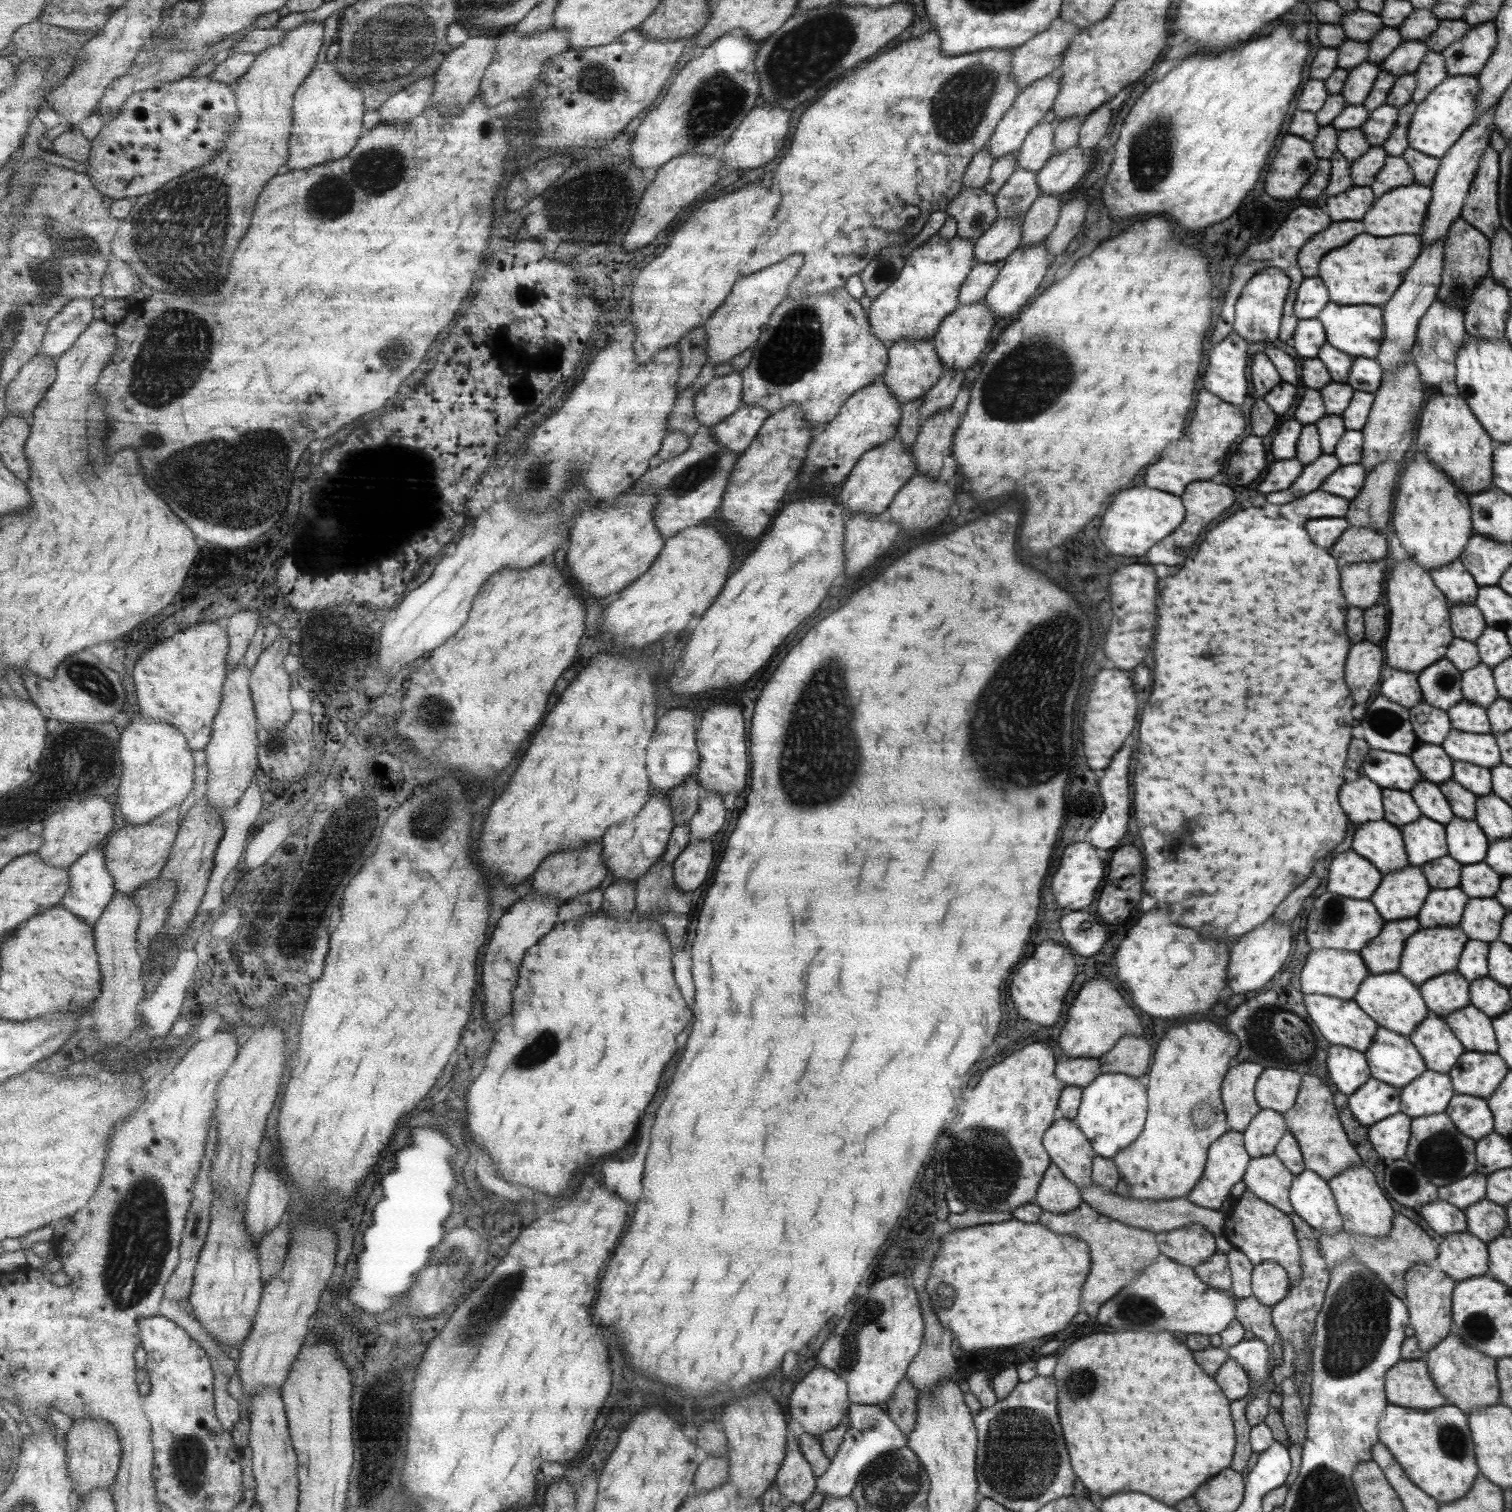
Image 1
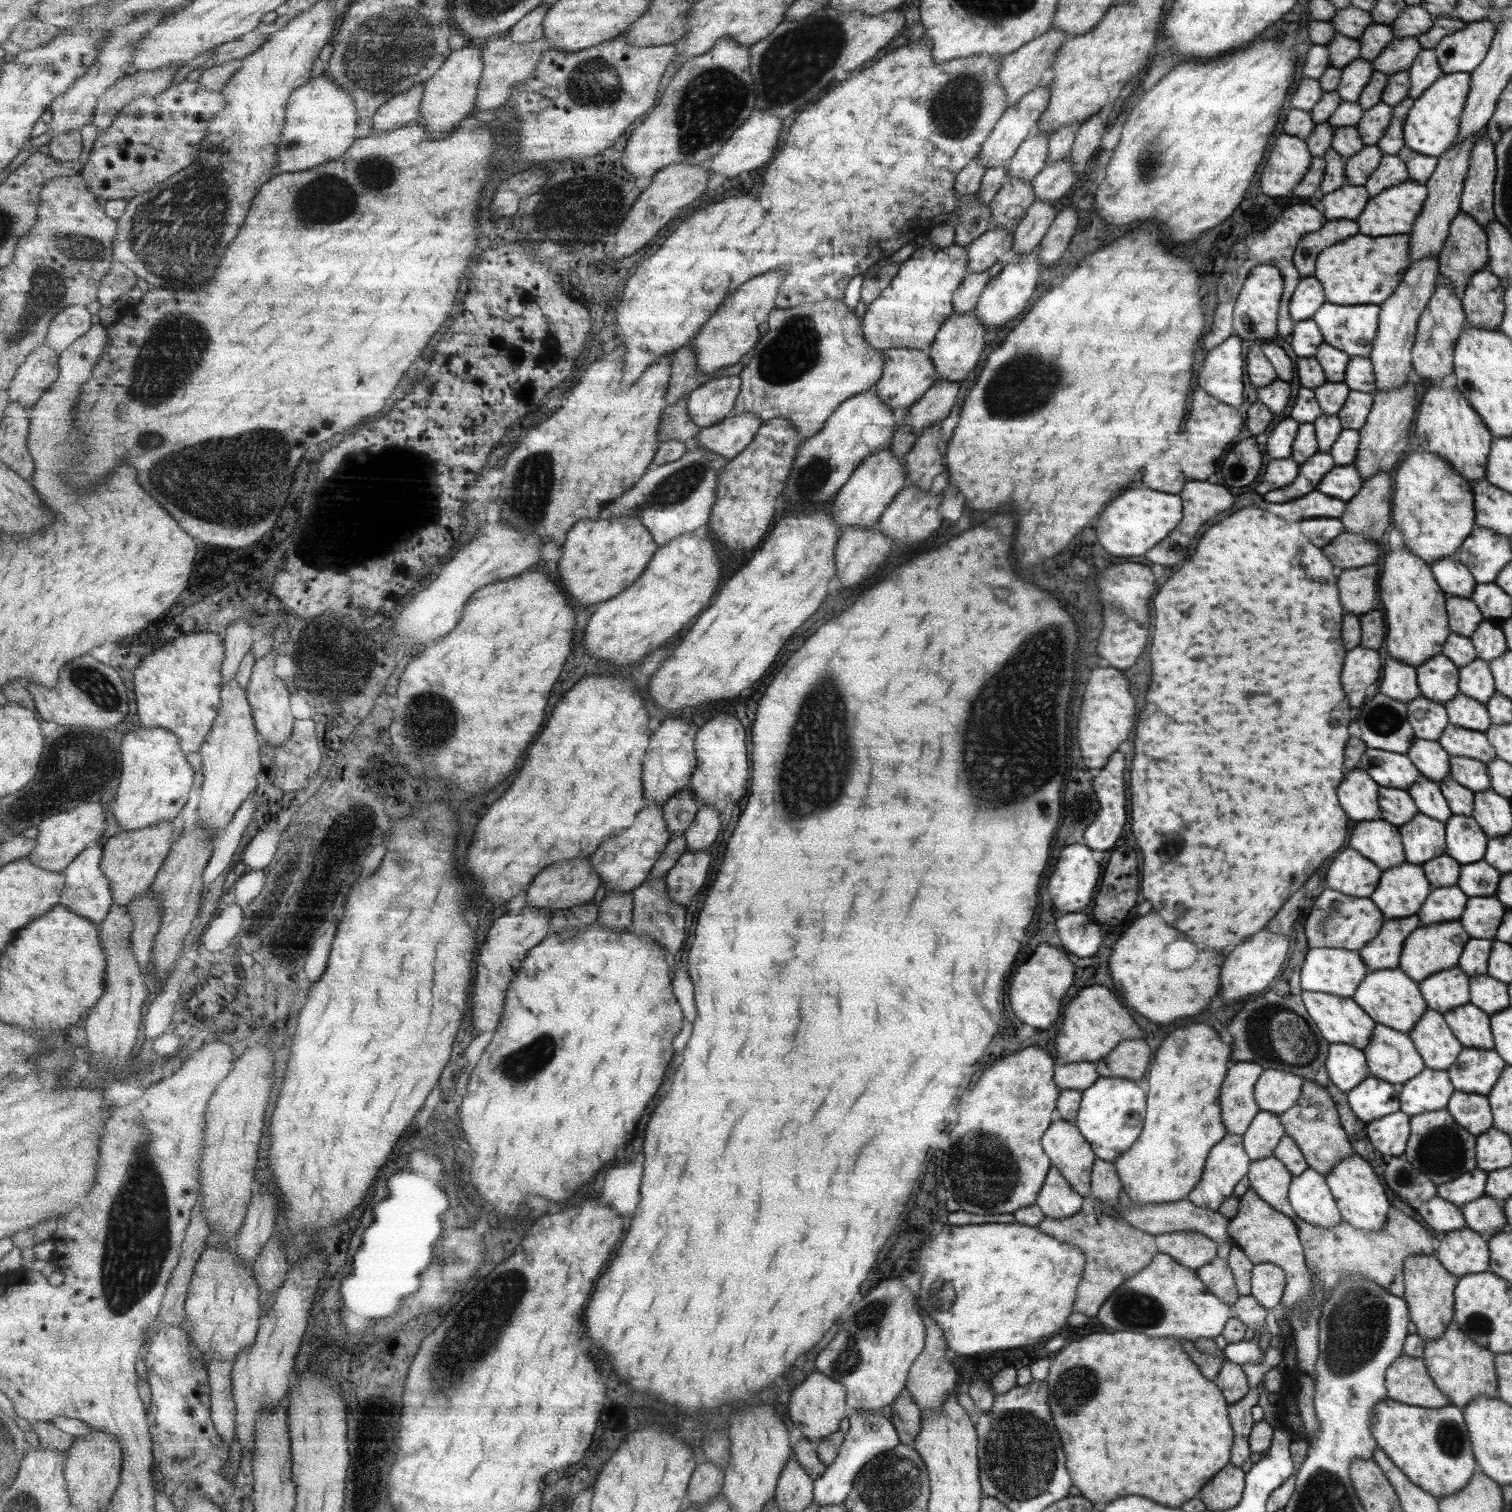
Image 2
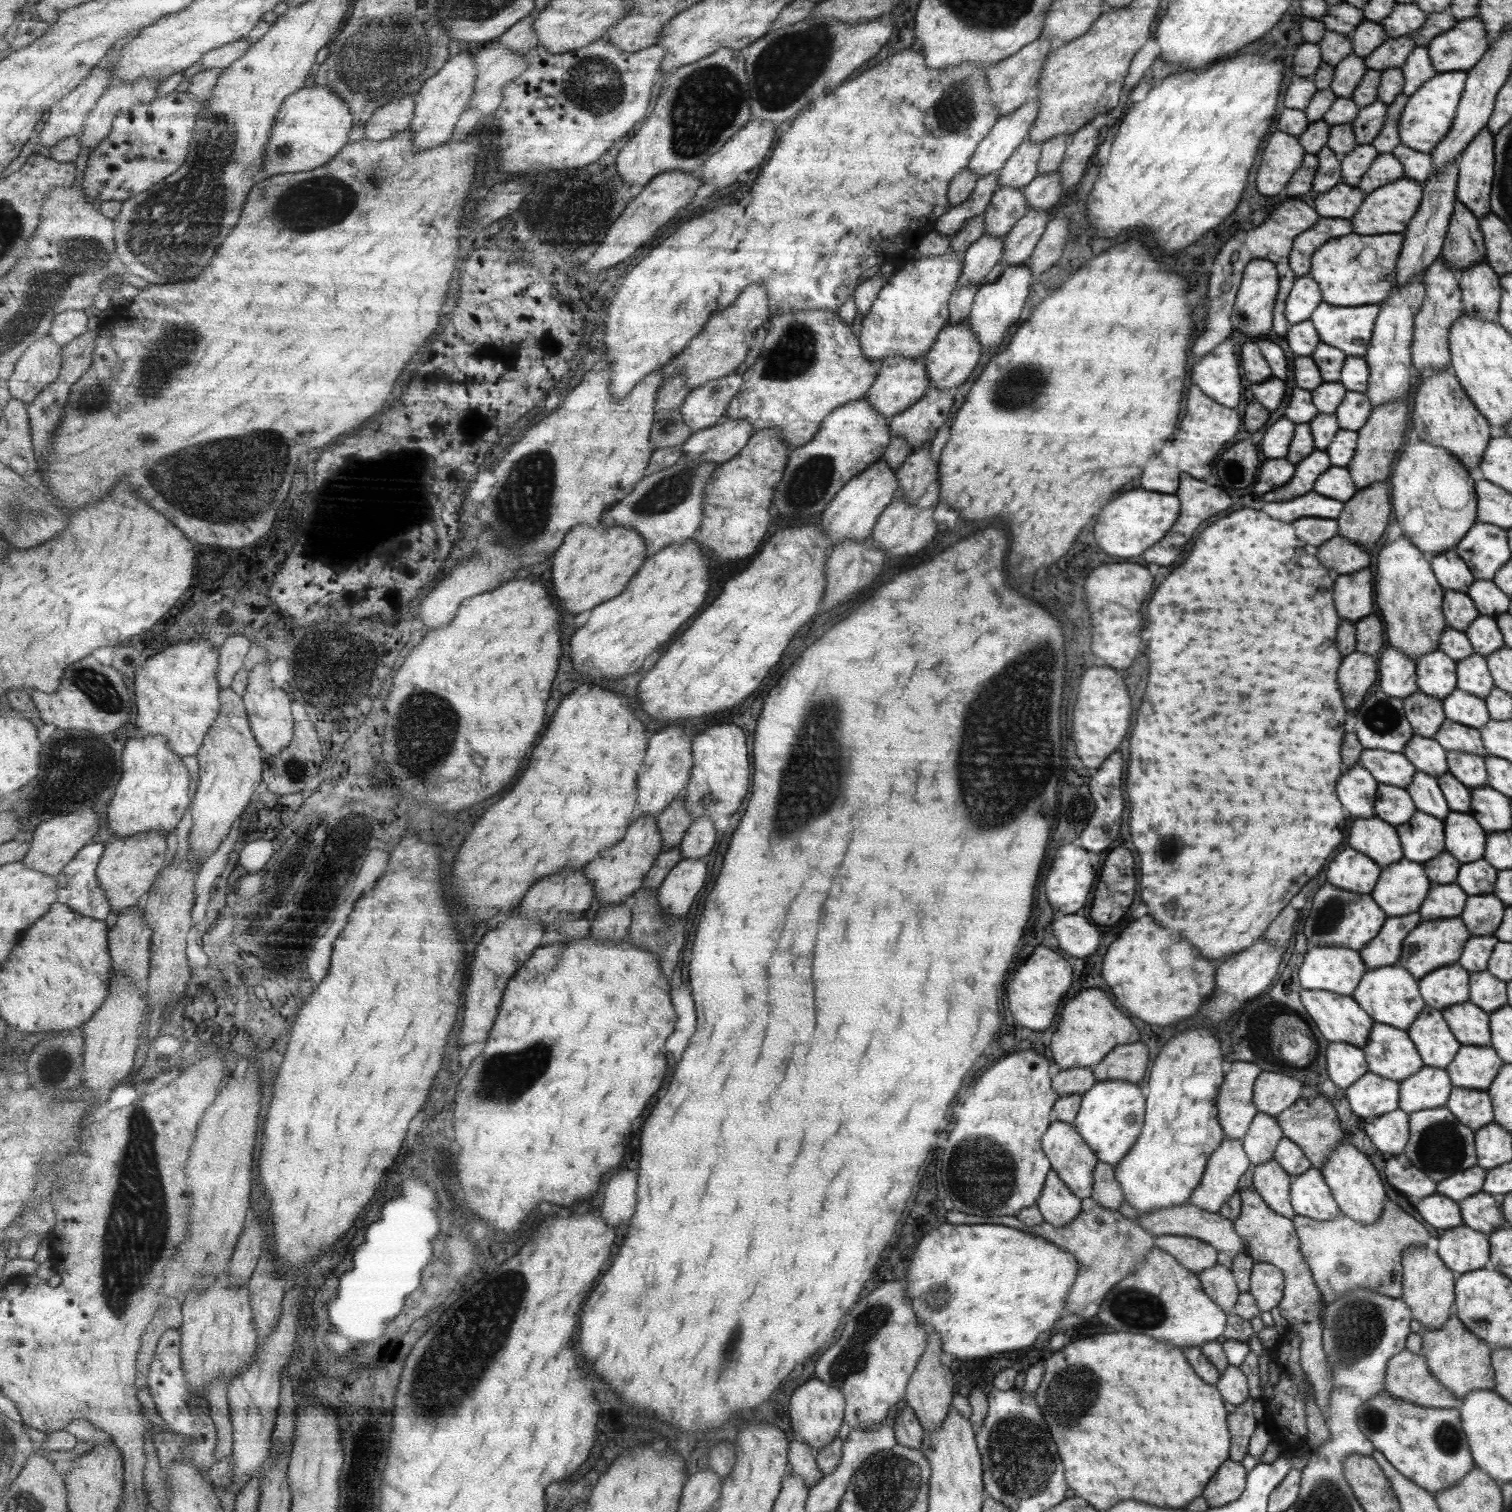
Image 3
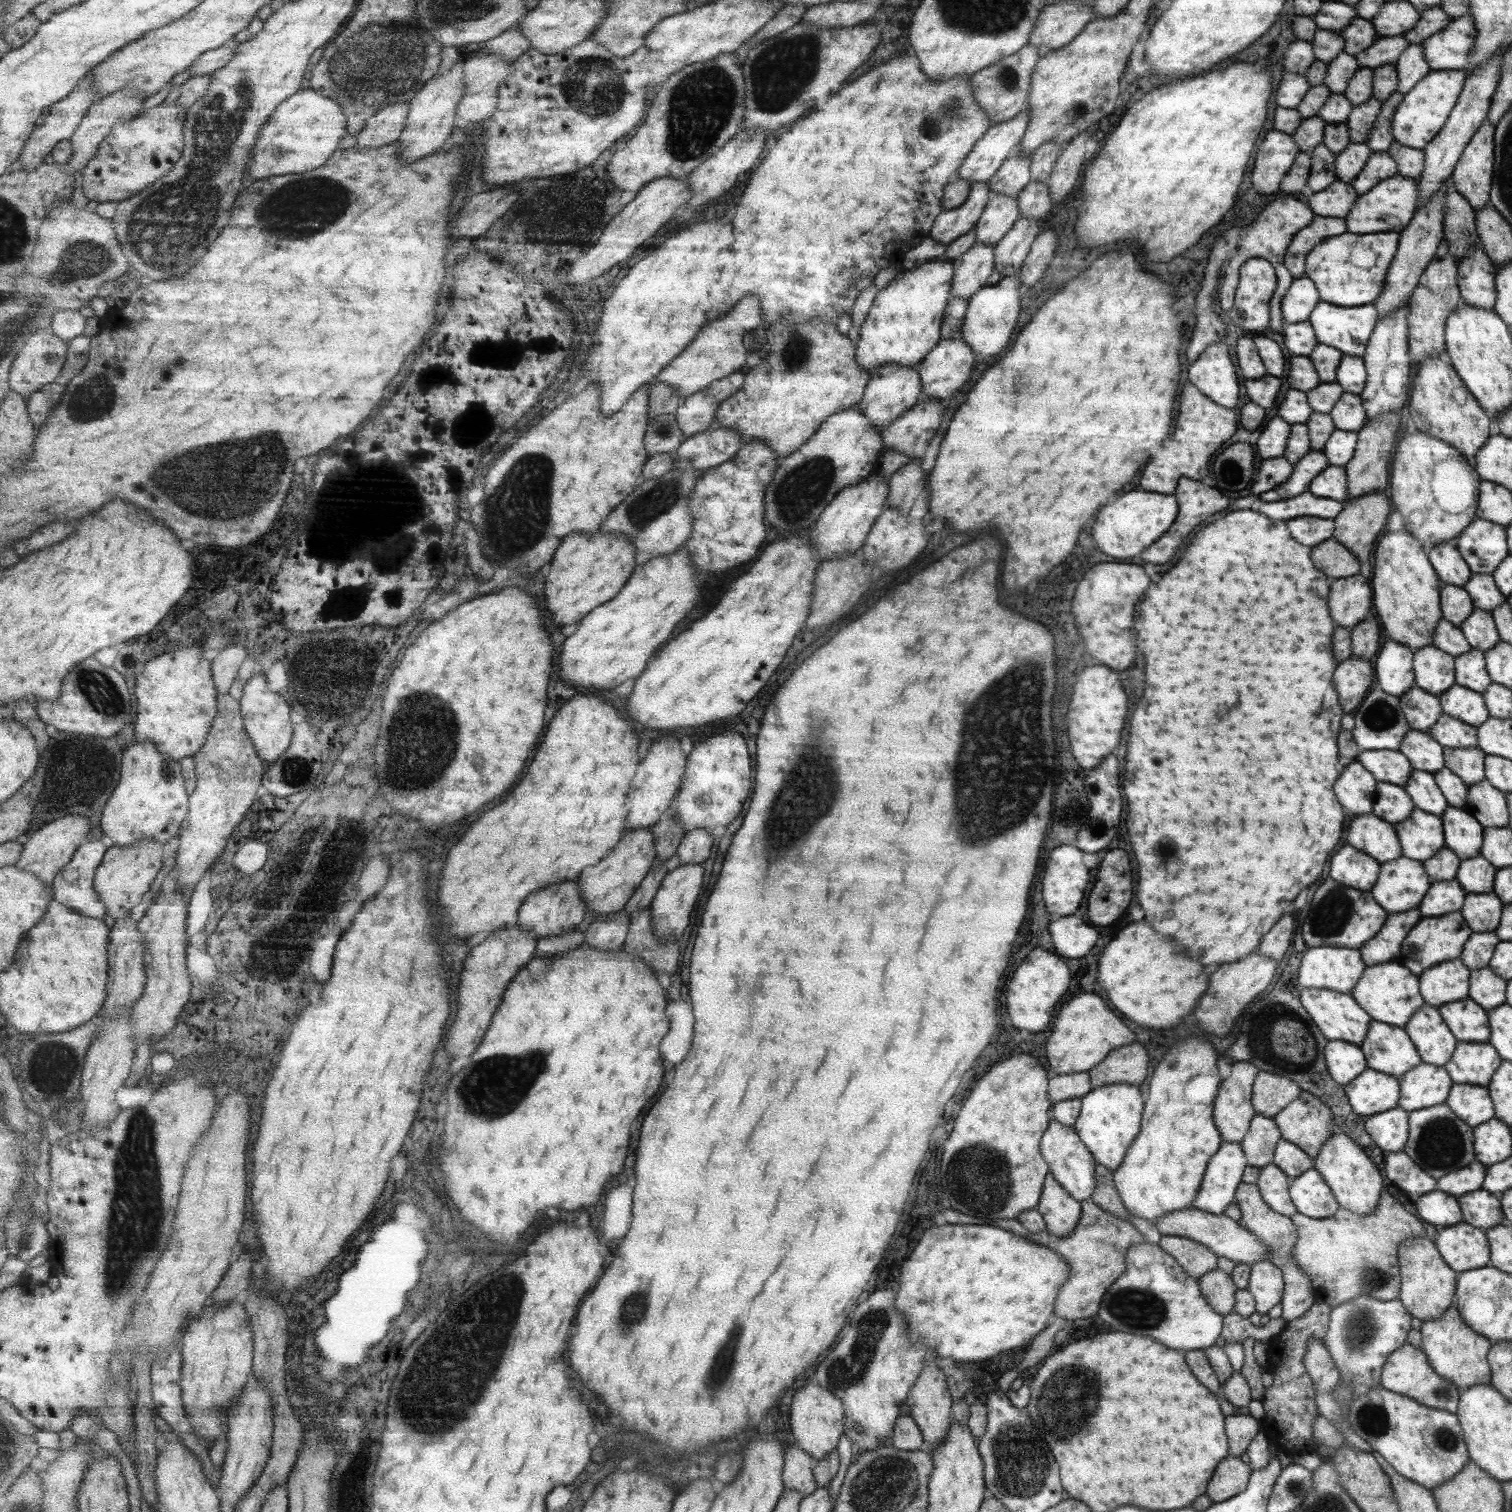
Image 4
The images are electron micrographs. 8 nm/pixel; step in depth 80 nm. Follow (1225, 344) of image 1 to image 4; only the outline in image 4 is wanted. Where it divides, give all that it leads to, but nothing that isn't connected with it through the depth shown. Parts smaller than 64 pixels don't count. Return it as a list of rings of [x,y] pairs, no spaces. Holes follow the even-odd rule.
[[[1218,340],[1208,346],[1200,356],[1187,370],[1189,383],[1214,403],[1233,409],[1237,404],[1237,380],[1227,346],[1223,344],[1223,340]]]

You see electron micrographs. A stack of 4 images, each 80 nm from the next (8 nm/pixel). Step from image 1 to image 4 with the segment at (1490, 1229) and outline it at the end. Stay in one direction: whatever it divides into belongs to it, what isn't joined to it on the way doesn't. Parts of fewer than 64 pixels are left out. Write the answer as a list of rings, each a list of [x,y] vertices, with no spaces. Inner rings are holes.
[[[1481,1188],[1459,1196],[1460,1210],[1464,1213],[1464,1222],[1484,1232],[1489,1228],[1505,1224],[1499,1202],[1491,1192]]]

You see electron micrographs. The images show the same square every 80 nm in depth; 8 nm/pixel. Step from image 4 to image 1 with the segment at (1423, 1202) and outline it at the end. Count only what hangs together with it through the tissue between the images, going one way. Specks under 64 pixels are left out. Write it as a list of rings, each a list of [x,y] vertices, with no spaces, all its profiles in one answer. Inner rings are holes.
[[[1437,1200],[1421,1205],[1421,1218],[1435,1234],[1444,1237],[1453,1232],[1466,1232],[1465,1216],[1452,1203]]]

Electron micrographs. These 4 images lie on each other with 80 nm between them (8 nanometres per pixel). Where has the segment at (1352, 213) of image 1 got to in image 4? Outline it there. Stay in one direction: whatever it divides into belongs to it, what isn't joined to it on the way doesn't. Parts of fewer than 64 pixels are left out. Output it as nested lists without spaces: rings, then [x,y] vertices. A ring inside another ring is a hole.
[[[1334,181],[1327,189],[1319,192],[1307,192],[1307,201],[1317,216],[1327,218],[1345,218],[1355,202],[1358,194],[1353,192],[1351,185]]]

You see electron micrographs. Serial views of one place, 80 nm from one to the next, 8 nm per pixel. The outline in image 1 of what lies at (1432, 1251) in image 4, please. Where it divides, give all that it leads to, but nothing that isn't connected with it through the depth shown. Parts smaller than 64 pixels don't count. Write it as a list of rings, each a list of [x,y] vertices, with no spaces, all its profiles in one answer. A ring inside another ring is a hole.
[[[1417,1264],[1405,1273],[1407,1292],[1404,1302],[1410,1318],[1409,1326],[1414,1330],[1414,1337],[1419,1350],[1425,1354],[1436,1344],[1443,1341],[1449,1334],[1452,1317],[1453,1280],[1444,1271],[1438,1270],[1434,1265]]]

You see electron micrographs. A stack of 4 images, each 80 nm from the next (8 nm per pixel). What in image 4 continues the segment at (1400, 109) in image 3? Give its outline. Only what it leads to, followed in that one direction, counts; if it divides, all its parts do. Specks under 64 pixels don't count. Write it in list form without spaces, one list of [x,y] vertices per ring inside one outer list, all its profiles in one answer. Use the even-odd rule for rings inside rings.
[[[1394,92],[1390,97],[1382,103],[1378,112],[1372,132],[1369,139],[1365,142],[1367,148],[1375,153],[1385,153],[1389,150],[1389,146],[1395,142],[1390,125],[1394,112],[1401,105],[1404,95]]]

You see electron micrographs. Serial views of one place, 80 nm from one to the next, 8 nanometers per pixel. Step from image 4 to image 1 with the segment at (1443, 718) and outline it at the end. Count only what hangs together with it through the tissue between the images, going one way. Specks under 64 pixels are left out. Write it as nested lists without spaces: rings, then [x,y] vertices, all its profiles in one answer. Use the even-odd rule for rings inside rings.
[[[1452,728],[1440,746],[1452,761],[1472,763],[1489,770],[1502,762],[1496,739],[1490,733],[1473,734]]]

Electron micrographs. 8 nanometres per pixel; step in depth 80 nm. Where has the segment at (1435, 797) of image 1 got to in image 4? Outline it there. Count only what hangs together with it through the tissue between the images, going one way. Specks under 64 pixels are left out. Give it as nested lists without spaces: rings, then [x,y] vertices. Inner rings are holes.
[[[1412,770],[1404,790],[1409,794],[1415,808],[1441,817],[1447,806],[1447,799],[1436,785],[1435,775],[1425,771]]]

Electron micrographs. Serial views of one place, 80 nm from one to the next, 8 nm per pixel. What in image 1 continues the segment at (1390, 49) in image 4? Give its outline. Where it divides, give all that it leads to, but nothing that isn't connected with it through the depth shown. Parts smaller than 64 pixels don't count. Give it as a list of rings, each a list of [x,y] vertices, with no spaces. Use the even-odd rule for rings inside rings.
[[[1402,41],[1397,48],[1390,51],[1389,56],[1384,58],[1383,64],[1379,64],[1379,67],[1394,77],[1413,75],[1428,51],[1428,47],[1421,41]]]

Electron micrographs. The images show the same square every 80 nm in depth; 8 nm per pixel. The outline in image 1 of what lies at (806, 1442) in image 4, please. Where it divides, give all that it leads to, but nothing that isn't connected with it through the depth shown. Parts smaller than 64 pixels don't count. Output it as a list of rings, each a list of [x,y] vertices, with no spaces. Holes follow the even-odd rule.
[[[814,1366],[807,1374],[799,1378],[799,1382],[793,1384],[792,1392],[789,1395],[787,1408],[789,1416],[798,1422],[805,1433],[819,1436],[821,1433],[835,1429],[841,1416],[848,1412],[849,1406],[847,1383],[824,1366]]]

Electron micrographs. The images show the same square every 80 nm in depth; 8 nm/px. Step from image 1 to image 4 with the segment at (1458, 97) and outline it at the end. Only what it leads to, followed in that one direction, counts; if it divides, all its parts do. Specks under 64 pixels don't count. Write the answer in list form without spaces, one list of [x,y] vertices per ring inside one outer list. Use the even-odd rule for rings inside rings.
[[[1461,69],[1430,70],[1407,94],[1404,94],[1401,105],[1394,112],[1390,129],[1395,142],[1423,151],[1446,124],[1460,93],[1463,92],[1465,80],[1466,72]]]

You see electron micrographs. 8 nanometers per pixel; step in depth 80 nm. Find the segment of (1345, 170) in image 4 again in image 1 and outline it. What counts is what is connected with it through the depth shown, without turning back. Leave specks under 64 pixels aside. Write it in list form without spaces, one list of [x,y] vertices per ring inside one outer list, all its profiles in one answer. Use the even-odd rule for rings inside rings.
[[[1381,145],[1370,147],[1359,159],[1349,162],[1349,176],[1355,187],[1370,187],[1381,171],[1386,155]]]

